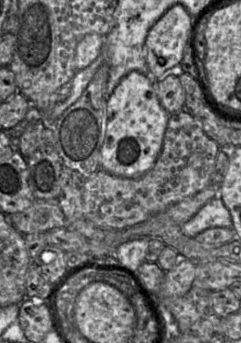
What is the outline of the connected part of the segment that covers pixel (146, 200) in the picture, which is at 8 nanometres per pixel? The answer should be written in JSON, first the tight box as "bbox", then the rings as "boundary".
{"bbox":[83,109,219,230],"boundary":[[[184,109],[172,114],[160,155],[152,169],[143,176],[125,178],[100,169],[85,179],[83,217],[100,228],[115,230],[147,221],[209,185],[219,150],[219,145],[205,134],[191,112]]]}

